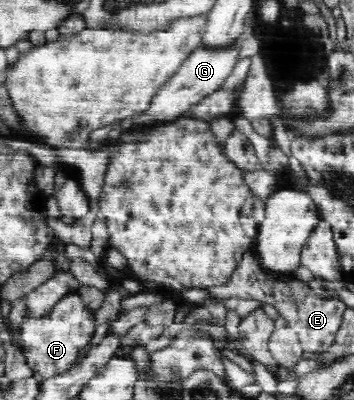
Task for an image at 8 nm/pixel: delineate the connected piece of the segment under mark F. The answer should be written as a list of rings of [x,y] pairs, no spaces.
[[[70,290],[58,298],[48,313],[44,313],[40,318],[24,321],[19,333],[24,342],[23,352],[30,368],[45,380],[53,380],[67,374],[77,362],[80,350],[86,350],[94,344],[94,338],[98,334],[98,318],[84,304],[80,293]]]

